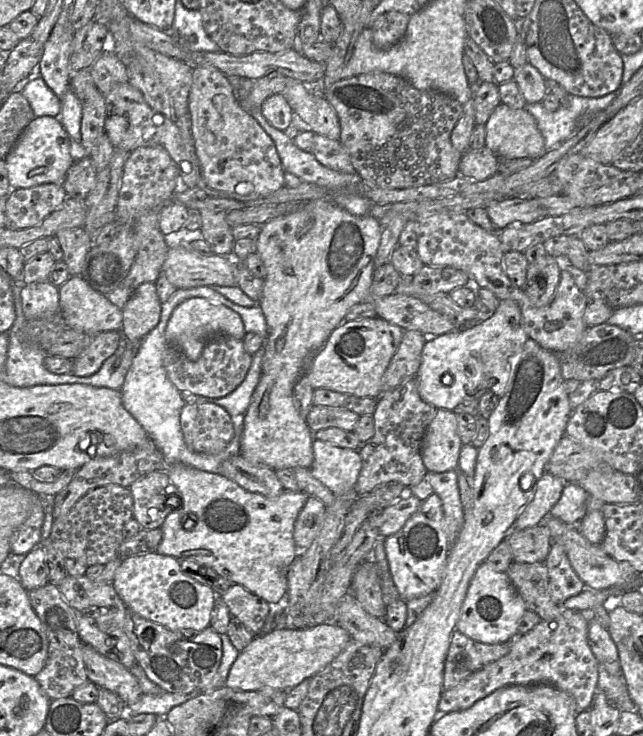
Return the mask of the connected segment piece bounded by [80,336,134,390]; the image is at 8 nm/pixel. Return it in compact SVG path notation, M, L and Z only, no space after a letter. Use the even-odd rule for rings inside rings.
M123 339L117 350L104 361L93 375L81 377L83 384L102 385L105 388L120 390L133 361L133 343Z

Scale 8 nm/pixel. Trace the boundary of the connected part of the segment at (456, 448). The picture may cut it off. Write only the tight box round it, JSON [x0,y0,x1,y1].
[421,409,461,473]

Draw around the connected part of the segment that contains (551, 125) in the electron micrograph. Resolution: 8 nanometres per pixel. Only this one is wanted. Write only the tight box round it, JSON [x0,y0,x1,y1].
[524,89,619,151]

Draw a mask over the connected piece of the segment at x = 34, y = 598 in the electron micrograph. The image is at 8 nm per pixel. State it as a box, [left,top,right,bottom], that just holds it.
[28,583,88,700]

